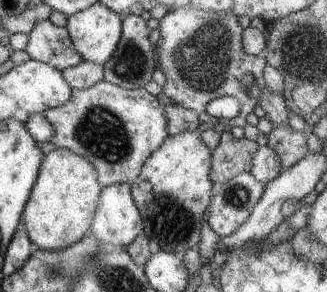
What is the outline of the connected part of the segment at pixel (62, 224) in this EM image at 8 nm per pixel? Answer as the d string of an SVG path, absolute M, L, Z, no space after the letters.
M63 148L52 150L43 156L39 177L31 190L21 216L22 227L38 249L59 251L68 248L71 244L82 240L86 232L91 230L92 219L102 189L103 186L99 183L96 169L83 156L78 156L75 152Z

